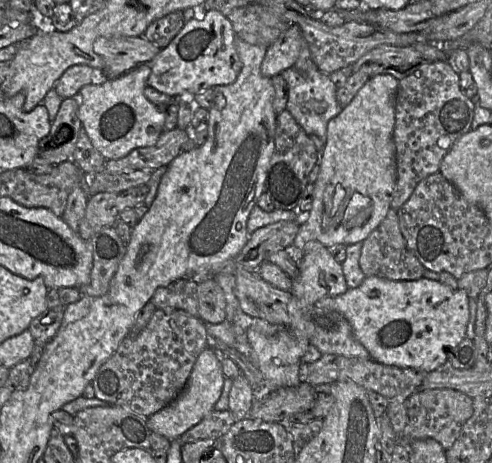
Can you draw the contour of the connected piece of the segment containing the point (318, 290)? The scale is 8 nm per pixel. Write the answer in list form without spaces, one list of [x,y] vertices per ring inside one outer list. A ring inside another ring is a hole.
[[[307,242],[297,263],[298,273],[290,292],[302,305],[314,306],[321,298],[336,297],[348,290],[341,264],[320,242]]]

